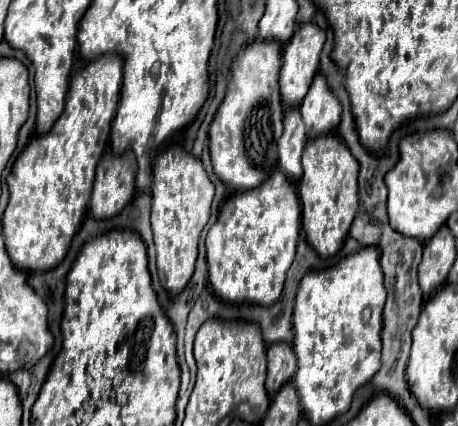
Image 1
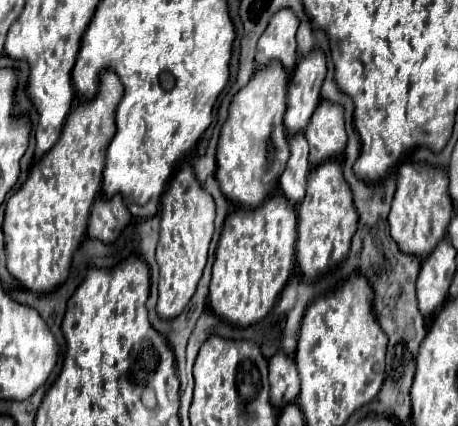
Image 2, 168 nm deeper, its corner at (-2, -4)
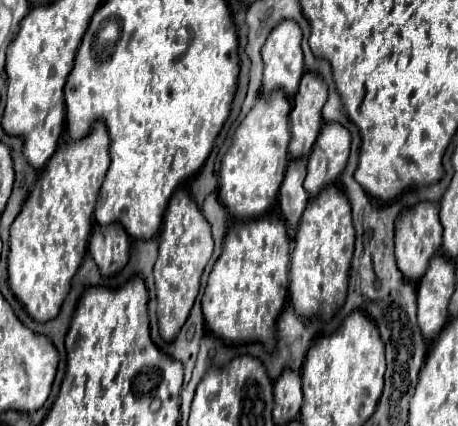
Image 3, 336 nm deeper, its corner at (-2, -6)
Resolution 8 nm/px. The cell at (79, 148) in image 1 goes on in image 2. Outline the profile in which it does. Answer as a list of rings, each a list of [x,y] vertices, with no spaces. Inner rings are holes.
[[[105,69],[93,99],[77,103],[69,113],[57,145],[29,171],[27,181],[7,201],[3,233],[9,273],[35,293],[49,293],[67,279],[75,249],[87,231],[87,217],[101,191],[107,145],[115,135],[115,109],[123,99],[117,73]]]

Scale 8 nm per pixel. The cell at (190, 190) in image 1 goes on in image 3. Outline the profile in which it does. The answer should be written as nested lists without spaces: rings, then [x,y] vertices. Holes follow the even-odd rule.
[[[179,189],[167,207],[165,223],[157,237],[159,243],[159,257],[155,263],[155,285],[157,285],[157,315],[159,315],[159,333],[161,337],[171,343],[177,333],[181,331],[193,301],[199,293],[199,281],[207,261],[213,255],[213,239],[211,227],[203,213],[199,213],[197,205],[191,201],[189,193]]]

